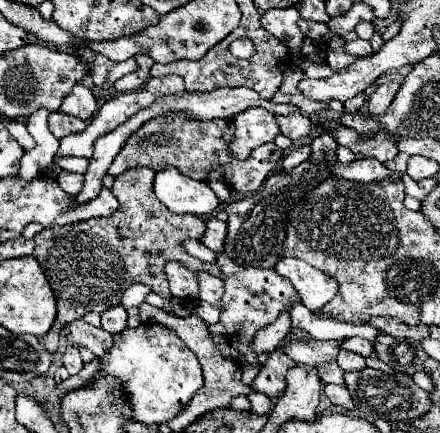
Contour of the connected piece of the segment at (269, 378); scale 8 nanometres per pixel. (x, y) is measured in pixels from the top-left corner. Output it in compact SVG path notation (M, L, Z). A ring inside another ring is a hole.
M277 346L273 352L269 352L267 364L257 374L251 388L269 396L269 398L279 398L285 392L285 376L289 372L289 368L293 368L293 366L297 366L297 362L293 362L281 350L281 346Z

